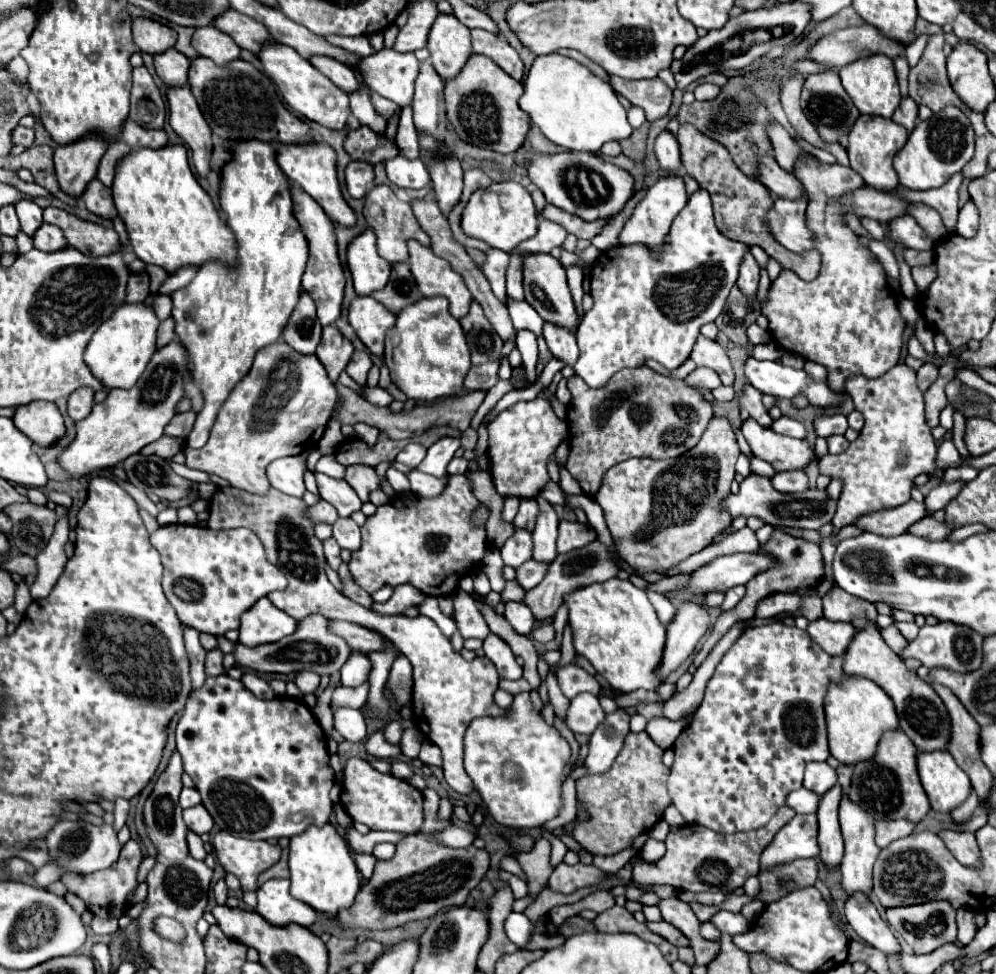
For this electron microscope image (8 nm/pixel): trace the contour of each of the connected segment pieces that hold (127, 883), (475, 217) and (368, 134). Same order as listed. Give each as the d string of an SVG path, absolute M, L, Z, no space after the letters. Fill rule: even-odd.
M129 840L127 844L123 844L119 860L117 860L117 868L113 868L111 872L63 874L61 882L65 884L65 888L69 892L83 898L83 902L87 904L87 908L95 916L99 916L99 918L121 918L131 908L131 898L133 898L135 888L137 888L137 870L139 870L141 860L143 860L143 852L141 852L139 842Z
M493 182L483 190L475 190L461 216L461 228L467 236L479 238L505 252L511 252L519 242L535 236L537 226L537 210L531 194L517 182Z
M369 126L349 130L345 150L353 160L363 160L369 164L385 162L393 156L399 156L399 146L393 144L385 134L375 134Z

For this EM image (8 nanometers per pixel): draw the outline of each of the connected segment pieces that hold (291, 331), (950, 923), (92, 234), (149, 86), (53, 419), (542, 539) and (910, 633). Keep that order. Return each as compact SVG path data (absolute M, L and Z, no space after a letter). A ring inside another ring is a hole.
M301 292L301 298L287 326L283 328L281 338L301 354L313 354L321 338L321 328L323 326L317 320L313 298L307 292Z
M923 902L915 906L899 906L887 908L887 922L903 936L903 940L913 948L915 954L933 952L937 946L955 942L957 926L955 926L955 908L949 902Z
M45 208L43 220L59 226L71 246L75 246L91 256L111 254L119 248L119 236L113 228L103 228L101 224L83 220L67 210Z
M145 66L133 68L133 90L131 90L131 118L145 128L163 128L165 104L153 76Z
M31 402L27 406L19 406L13 422L41 448L47 448L65 436L63 414L53 402Z
M541 494L535 496L539 504L539 514L533 530L533 556L541 562L553 562L557 556L555 540L557 540L557 512L551 502L547 502Z
M897 622L895 626L899 628L899 632L901 632L909 642L915 640L915 636L919 634L919 626L917 626L915 622Z

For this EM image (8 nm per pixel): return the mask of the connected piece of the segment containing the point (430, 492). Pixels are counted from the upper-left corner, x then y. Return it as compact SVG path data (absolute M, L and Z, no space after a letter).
M419 470L407 472L407 478L411 484L411 492L415 492L417 496L425 496L425 498L441 494L443 488L447 486L447 478L435 478L435 476L423 474Z

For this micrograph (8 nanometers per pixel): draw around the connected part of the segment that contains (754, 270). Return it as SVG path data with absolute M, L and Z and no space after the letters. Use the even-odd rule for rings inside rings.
M747 248L741 268L739 268L739 278L737 278L737 286L741 288L743 294L751 296L757 292L757 284L759 284L759 264L751 254L751 248Z

